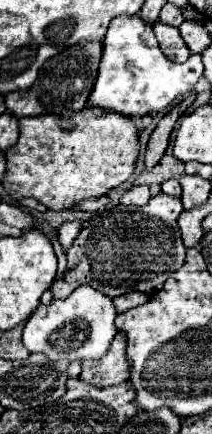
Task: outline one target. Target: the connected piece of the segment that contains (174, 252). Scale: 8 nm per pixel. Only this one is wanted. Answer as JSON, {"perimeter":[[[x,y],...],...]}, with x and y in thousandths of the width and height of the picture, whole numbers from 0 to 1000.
{"perimeter":[[[755,442],[717,452],[689,475],[519,475],[415,507],[311,576],[321,618],[292,641],[255,645],[236,673],[255,687],[330,682],[368,659],[415,654],[443,668],[547,687],[623,668],[689,677],[745,673],[774,645],[868,608],[877,567],[858,562],[849,525],[830,516],[858,488],[858,461]]]}

